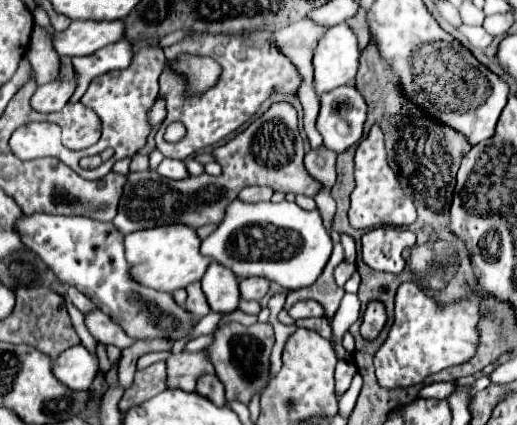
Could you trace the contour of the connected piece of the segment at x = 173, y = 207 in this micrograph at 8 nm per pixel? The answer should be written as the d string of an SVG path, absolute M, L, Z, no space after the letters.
M271 103L271 107L257 117L243 133L237 133L225 145L213 149L217 163L223 167L219 177L199 175L187 177L183 181L173 181L161 177L157 171L129 173L129 183L125 185L119 213L113 225L123 233L133 233L141 229L153 229L161 225L187 225L201 227L207 223L217 223L225 215L227 203L231 203L243 187L265 185L273 191L295 193L313 197L321 189L317 181L305 171L303 165L303 139L297 129L297 111L291 103Z

